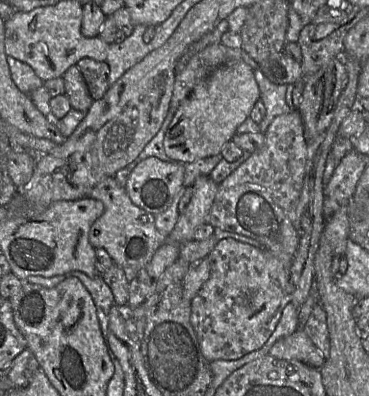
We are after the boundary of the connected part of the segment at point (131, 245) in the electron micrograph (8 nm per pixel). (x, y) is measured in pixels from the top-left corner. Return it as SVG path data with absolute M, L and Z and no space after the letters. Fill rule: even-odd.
M115 177L101 180L87 197L100 200L104 205L103 214L92 224L89 231L92 247L105 249L113 262L129 275L145 269L155 252L167 240L167 236L157 230L155 216L134 205Z

